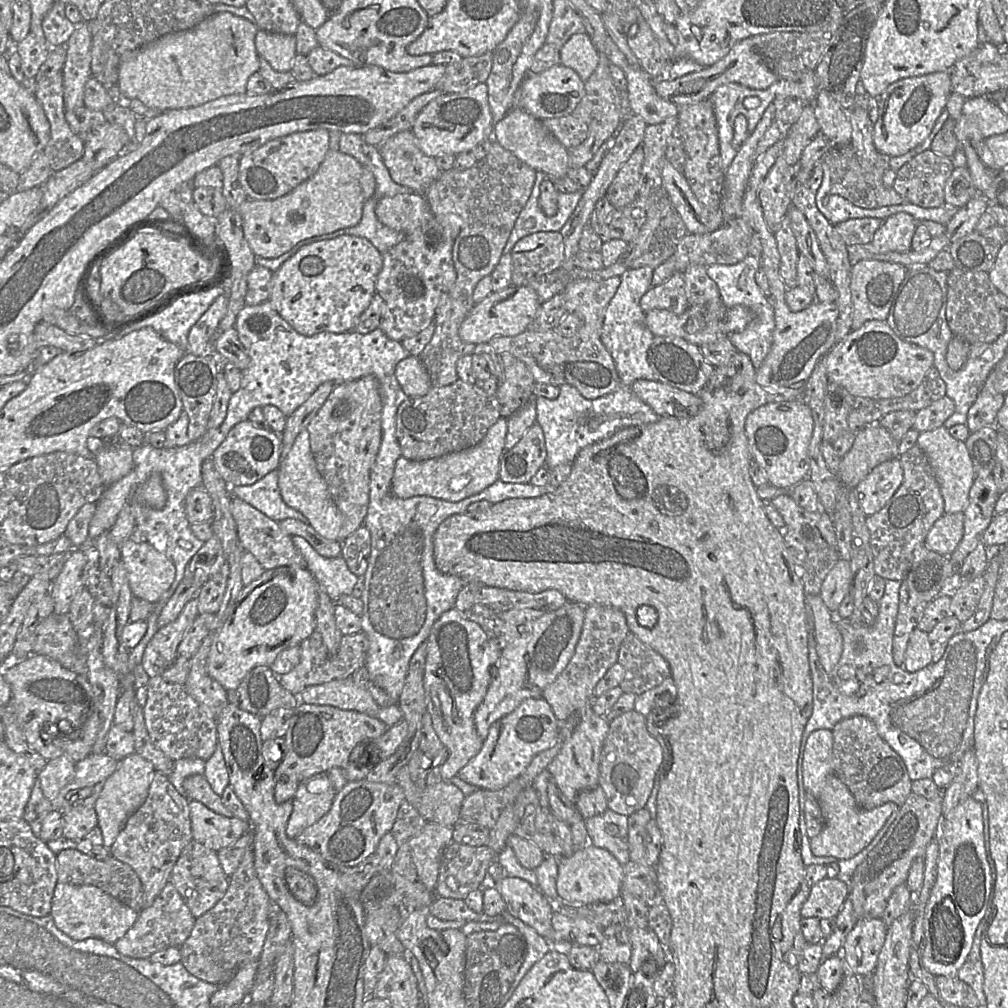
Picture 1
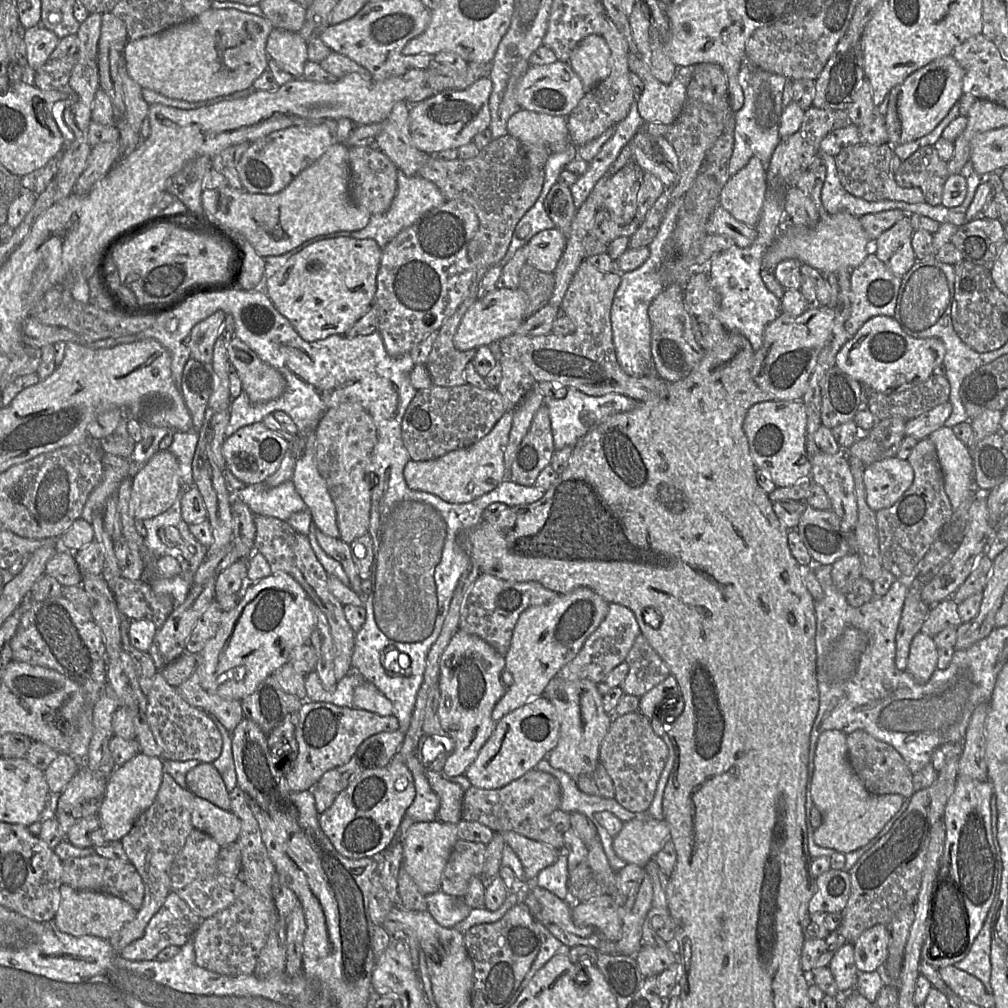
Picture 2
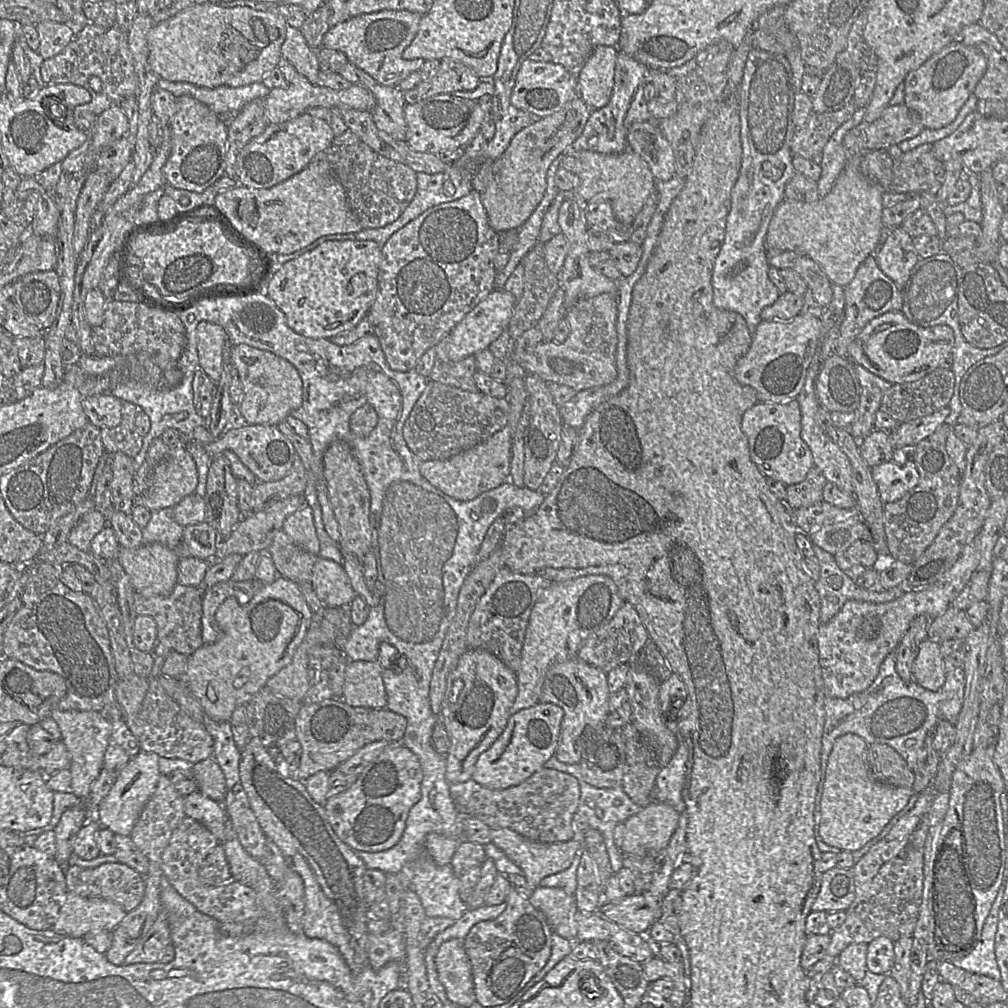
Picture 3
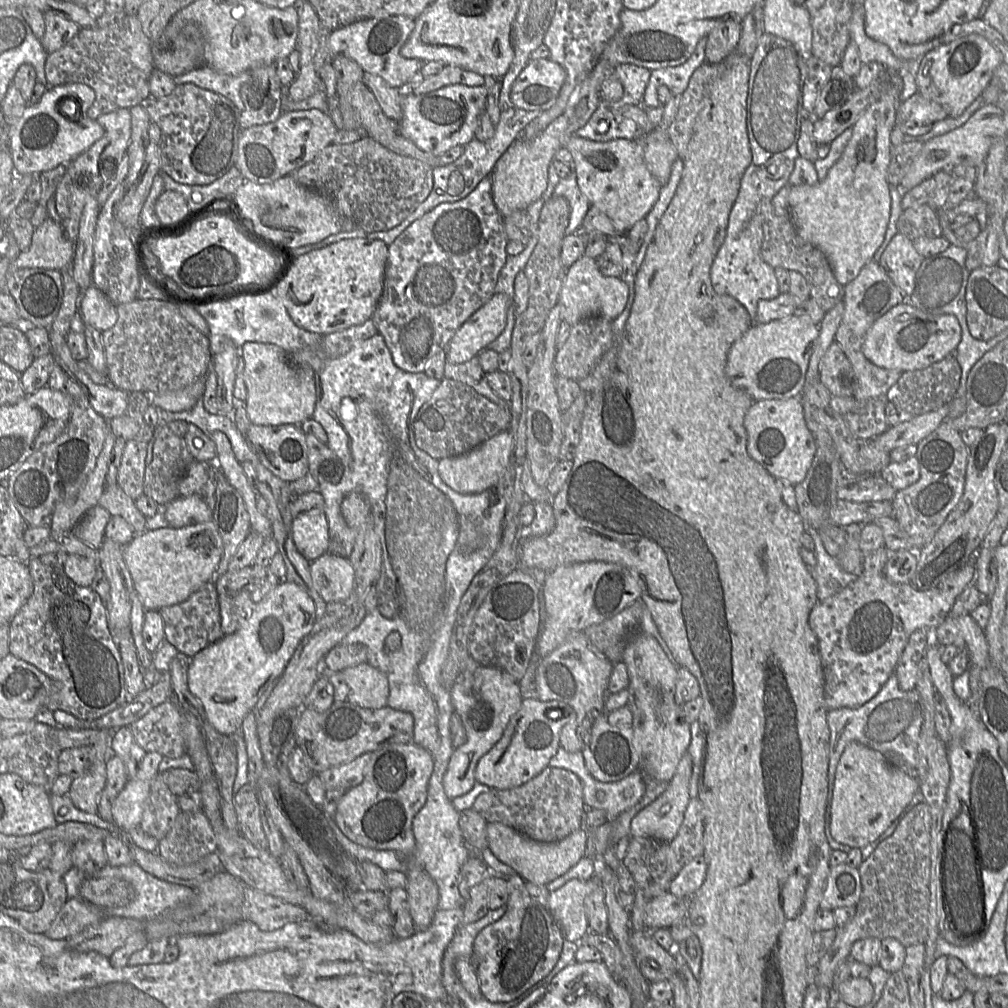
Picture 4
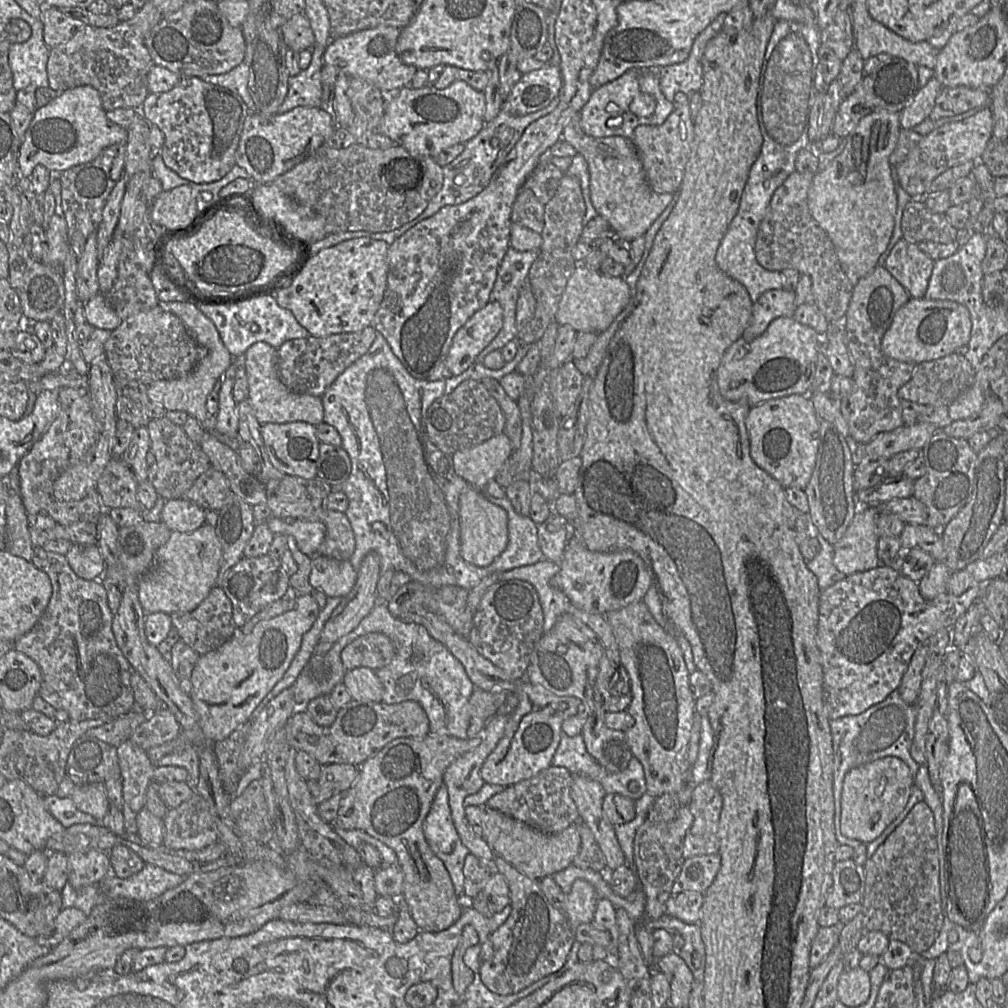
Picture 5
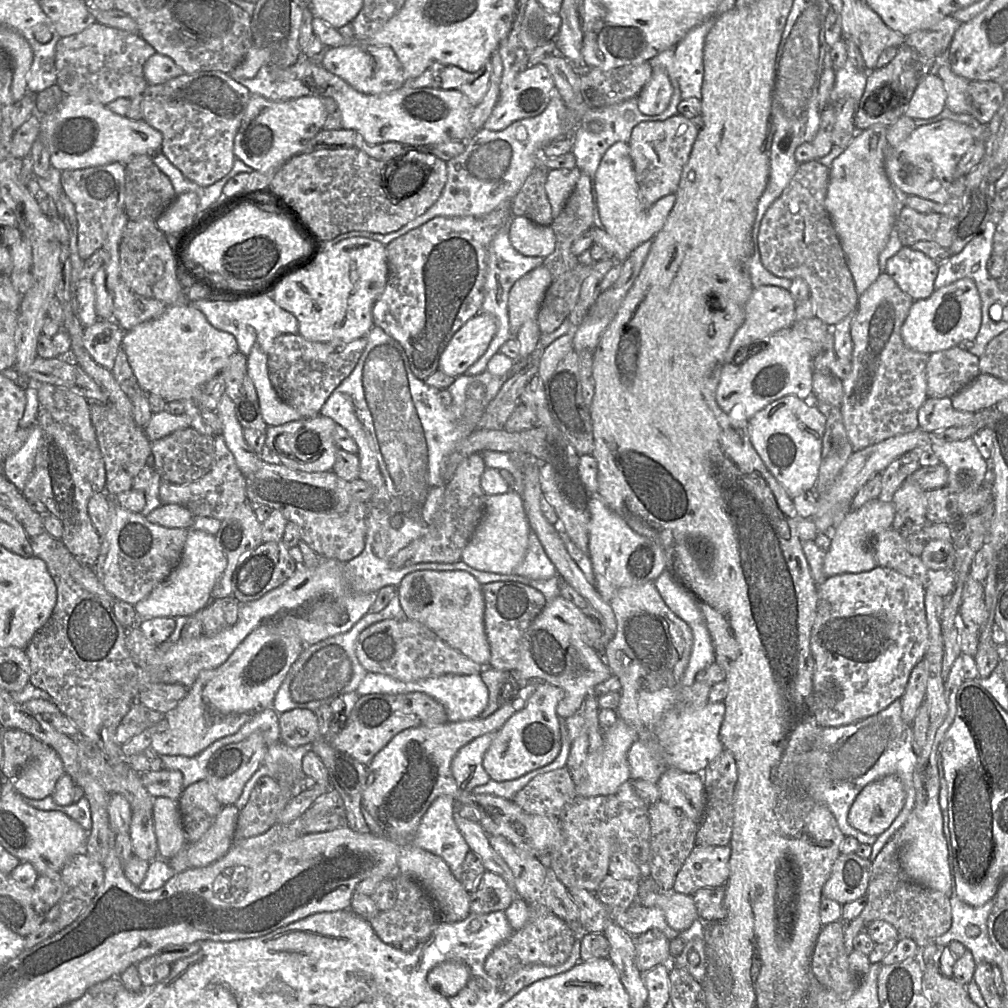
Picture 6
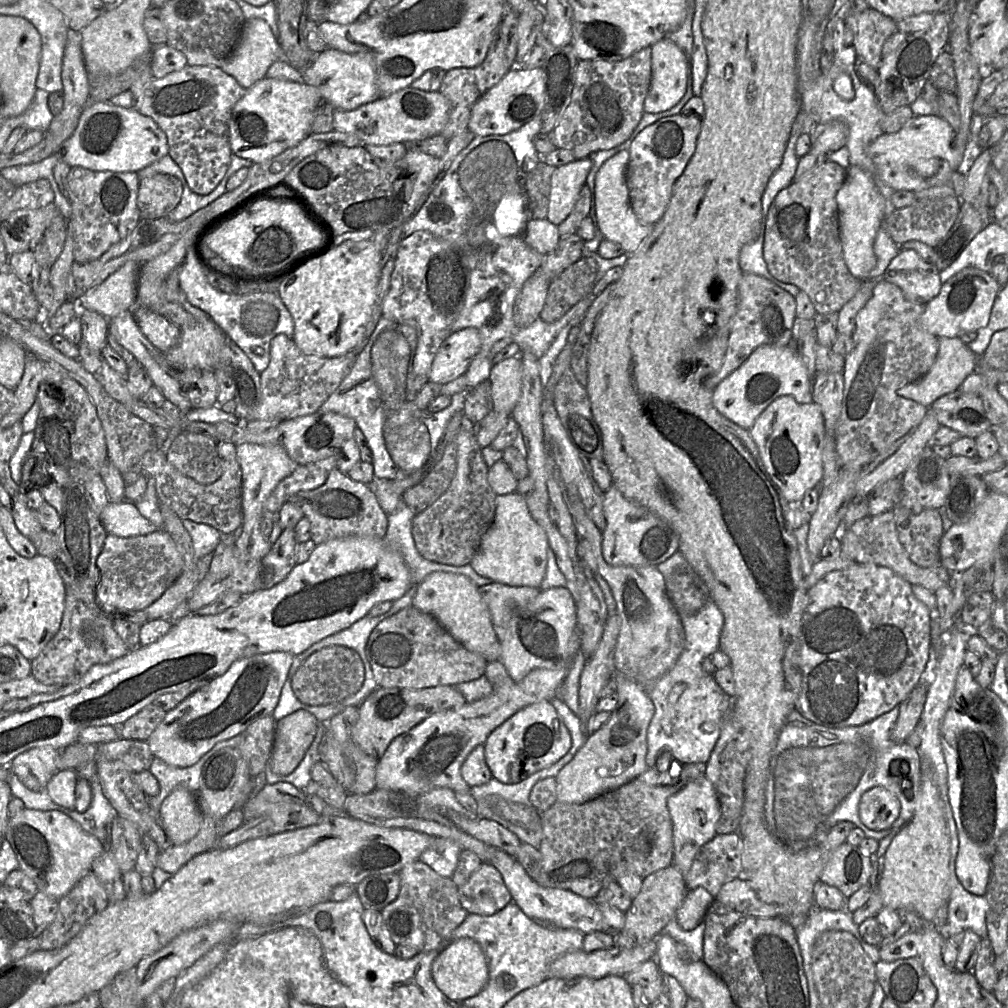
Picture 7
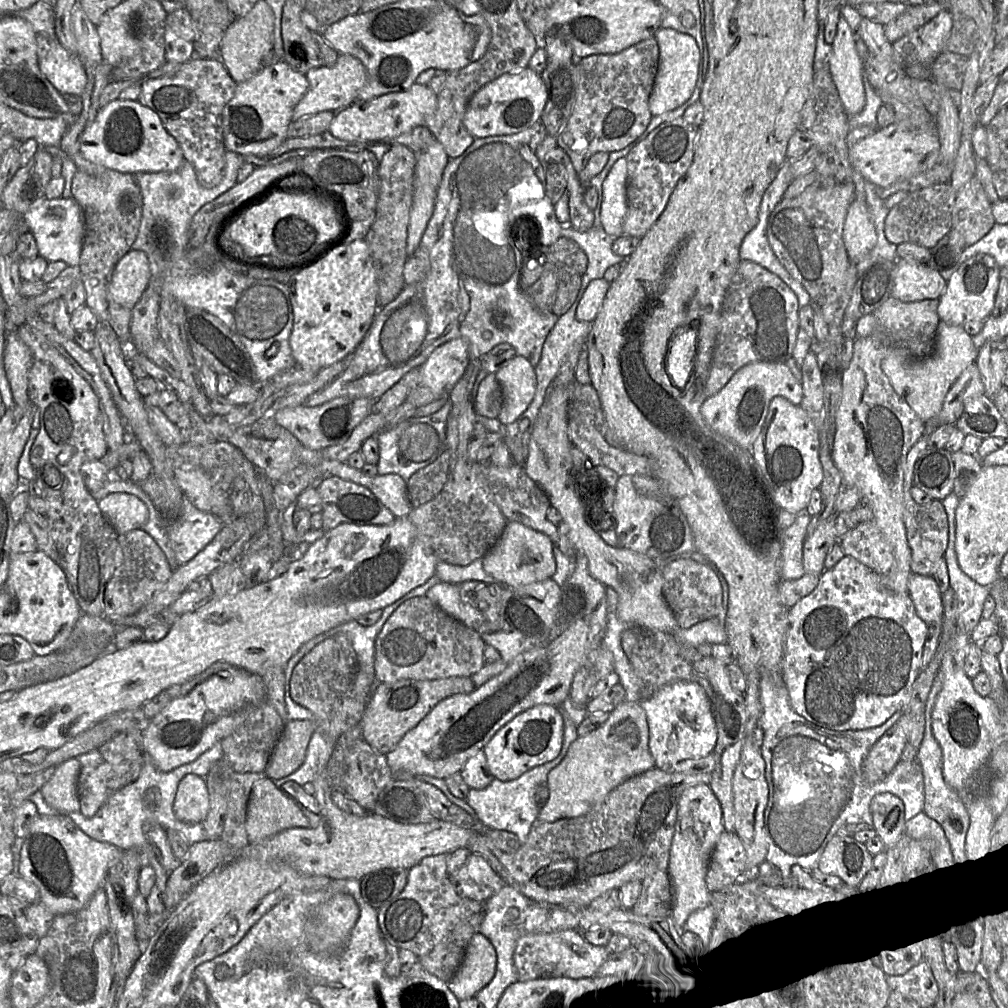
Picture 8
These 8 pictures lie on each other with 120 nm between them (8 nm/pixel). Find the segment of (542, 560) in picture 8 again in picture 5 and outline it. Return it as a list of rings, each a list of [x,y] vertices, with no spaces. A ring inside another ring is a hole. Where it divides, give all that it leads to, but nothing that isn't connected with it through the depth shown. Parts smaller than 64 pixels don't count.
[[[471,487],[460,496],[461,555],[473,565],[490,565],[508,543],[508,516],[505,509],[491,502],[481,489]]]

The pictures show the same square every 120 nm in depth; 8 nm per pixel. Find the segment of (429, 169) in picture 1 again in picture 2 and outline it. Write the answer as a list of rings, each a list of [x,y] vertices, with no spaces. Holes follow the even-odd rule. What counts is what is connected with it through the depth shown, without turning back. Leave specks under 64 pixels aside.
[[[397,102],[376,138],[374,146],[381,150],[407,177],[418,175],[419,169],[431,155],[412,143],[410,134],[410,104]]]

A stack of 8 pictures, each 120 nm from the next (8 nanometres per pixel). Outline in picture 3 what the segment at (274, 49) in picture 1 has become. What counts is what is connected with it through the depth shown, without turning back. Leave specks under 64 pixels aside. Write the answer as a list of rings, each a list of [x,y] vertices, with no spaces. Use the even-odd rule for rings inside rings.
[[[287,27],[281,54],[281,58],[287,59],[299,74],[316,84],[320,71],[317,53],[309,47],[300,28]]]

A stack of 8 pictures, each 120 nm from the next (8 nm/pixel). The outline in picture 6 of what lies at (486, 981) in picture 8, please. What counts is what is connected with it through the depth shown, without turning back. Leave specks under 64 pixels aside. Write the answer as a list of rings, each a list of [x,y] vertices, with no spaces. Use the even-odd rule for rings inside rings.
[[[445,961],[427,975],[427,983],[435,991],[449,998],[462,990],[471,978],[469,967],[458,961]]]

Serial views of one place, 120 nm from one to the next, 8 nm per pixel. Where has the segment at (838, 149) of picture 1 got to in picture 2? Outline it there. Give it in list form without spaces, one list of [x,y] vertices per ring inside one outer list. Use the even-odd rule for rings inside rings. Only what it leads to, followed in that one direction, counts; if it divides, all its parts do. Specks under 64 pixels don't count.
[[[889,143],[881,145],[856,144],[848,146],[835,156],[837,174],[841,185],[851,195],[866,201],[893,200],[908,204],[925,203],[925,197],[919,188],[903,188],[895,181],[895,173],[890,168],[893,156]]]

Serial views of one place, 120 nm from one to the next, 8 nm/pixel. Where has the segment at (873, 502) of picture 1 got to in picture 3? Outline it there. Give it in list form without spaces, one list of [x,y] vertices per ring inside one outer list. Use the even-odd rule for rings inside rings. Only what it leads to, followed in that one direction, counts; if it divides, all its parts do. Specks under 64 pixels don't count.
[[[894,461],[884,462],[871,468],[883,503],[894,502],[913,489],[919,481],[919,473],[914,461],[898,464]]]

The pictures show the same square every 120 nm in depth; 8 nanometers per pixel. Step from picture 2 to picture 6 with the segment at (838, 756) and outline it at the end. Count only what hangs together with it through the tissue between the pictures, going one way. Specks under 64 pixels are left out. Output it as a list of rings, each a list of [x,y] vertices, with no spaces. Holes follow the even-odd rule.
[[[894,775],[866,785],[854,800],[849,813],[849,824],[860,832],[879,836],[889,828],[901,812],[906,792]]]

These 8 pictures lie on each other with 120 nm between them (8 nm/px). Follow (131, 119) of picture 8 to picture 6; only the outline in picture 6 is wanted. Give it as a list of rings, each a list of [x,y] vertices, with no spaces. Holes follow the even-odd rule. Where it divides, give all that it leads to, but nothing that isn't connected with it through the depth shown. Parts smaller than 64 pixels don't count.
[[[65,95],[52,113],[40,115],[40,134],[50,150],[50,164],[59,171],[75,170],[88,167],[102,166],[112,162],[128,163],[133,157],[141,154],[153,155],[161,151],[163,143],[162,133],[143,120],[131,120],[111,112],[106,105],[93,102],[81,95]]]

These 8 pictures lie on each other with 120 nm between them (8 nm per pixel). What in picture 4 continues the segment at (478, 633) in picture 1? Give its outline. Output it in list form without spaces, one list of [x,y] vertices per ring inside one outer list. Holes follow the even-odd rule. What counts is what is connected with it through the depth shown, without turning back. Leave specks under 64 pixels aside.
[[[480,665],[474,673],[462,672],[450,689],[454,710],[462,721],[466,741],[453,750],[443,786],[447,797],[453,800],[462,796],[476,784],[475,769],[480,758],[502,737],[511,717],[521,707],[520,685],[504,670]]]

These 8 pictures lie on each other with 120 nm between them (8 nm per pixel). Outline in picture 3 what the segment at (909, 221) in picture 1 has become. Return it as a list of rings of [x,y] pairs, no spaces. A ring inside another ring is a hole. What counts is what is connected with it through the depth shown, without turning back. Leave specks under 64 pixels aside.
[[[900,226],[893,228],[877,255],[879,268],[901,290],[919,260],[913,238]]]

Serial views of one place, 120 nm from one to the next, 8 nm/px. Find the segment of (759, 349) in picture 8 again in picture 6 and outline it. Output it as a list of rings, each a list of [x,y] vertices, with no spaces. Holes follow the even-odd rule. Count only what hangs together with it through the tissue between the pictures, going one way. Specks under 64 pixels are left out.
[[[772,285],[754,288],[745,305],[745,320],[734,334],[725,353],[724,362],[740,363],[752,348],[751,345],[760,344],[772,334],[792,327],[795,314],[796,303],[788,290]]]

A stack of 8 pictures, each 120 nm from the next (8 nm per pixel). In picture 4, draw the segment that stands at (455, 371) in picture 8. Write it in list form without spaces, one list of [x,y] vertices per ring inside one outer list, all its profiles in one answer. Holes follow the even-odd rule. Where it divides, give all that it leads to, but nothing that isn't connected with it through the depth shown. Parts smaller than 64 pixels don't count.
[[[495,293],[455,333],[445,349],[447,361],[461,364],[487,349],[504,330],[510,305],[507,295]]]

